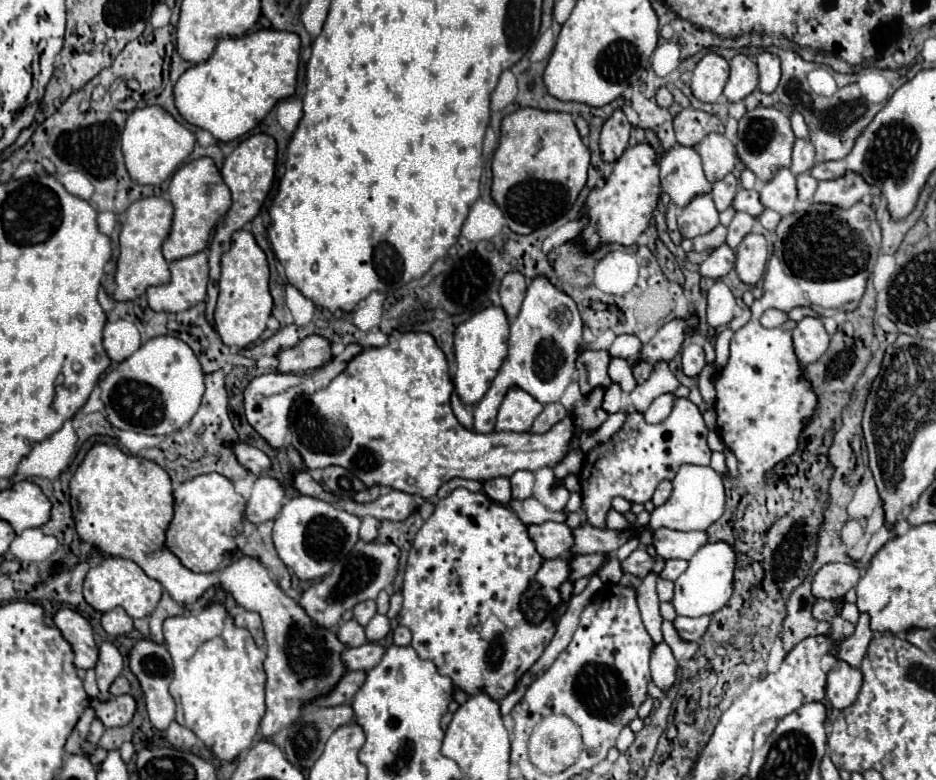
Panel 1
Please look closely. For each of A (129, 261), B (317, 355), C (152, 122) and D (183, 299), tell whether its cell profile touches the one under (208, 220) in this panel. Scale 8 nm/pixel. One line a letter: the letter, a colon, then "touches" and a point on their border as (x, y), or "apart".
A: touches (169, 230)
B: apart
C: touches (177, 168)
D: touches (187, 255)

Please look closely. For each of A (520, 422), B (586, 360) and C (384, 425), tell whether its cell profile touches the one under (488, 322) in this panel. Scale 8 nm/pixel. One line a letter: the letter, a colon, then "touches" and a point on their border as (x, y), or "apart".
A: apart
B: apart
C: touches (452, 382)

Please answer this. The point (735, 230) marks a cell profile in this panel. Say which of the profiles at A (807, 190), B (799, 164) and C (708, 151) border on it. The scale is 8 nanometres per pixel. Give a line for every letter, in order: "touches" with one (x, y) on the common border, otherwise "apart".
A: apart
B: apart
C: apart

